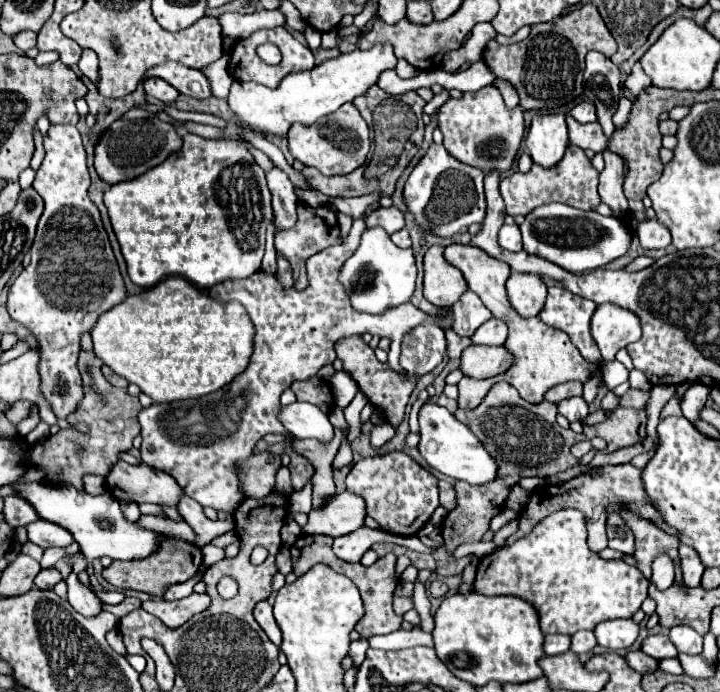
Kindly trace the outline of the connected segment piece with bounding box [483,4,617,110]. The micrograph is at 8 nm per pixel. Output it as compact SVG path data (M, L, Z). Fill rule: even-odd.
M593 4L555 18L553 22L533 24L529 38L515 44L487 42L483 58L489 70L515 86L519 92L519 106L523 110L555 110L573 102L583 94L583 60L585 54L597 50L603 54L617 52L617 42L607 30L603 18Z

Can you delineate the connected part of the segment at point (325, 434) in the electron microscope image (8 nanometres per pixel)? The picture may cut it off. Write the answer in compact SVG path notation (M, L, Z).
M293 402L289 406L281 406L279 422L293 438L317 438L323 442L333 438L333 426L327 414L307 402Z

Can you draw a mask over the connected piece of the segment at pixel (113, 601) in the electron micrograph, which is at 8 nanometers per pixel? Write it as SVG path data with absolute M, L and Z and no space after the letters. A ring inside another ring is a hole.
M91 585L91 590L97 595L97 597L104 603L109 605L117 605L125 599L125 595L121 591L112 590L108 593L104 593L96 589Z

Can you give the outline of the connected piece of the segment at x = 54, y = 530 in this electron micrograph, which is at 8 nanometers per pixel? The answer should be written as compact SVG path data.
M35 520L27 524L27 534L29 534L29 542L41 548L49 548L49 546L65 548L73 544L73 536L65 528L59 528L57 524L51 524L47 520Z

